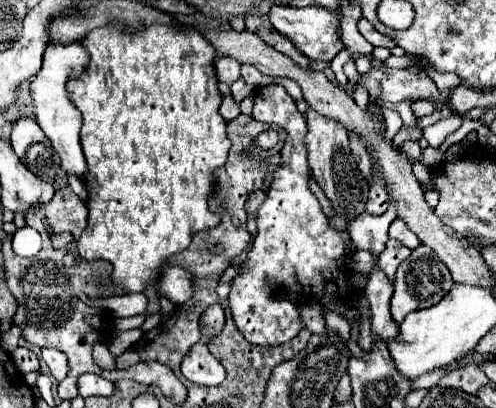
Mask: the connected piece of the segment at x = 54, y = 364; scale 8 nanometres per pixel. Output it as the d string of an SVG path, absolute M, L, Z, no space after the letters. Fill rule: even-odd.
M42 349L42 359L46 361L46 365L48 365L48 369L50 369L50 373L52 373L52 377L56 381L62 381L66 377L68 363L64 361L64 355L60 351L56 351L56 349Z

